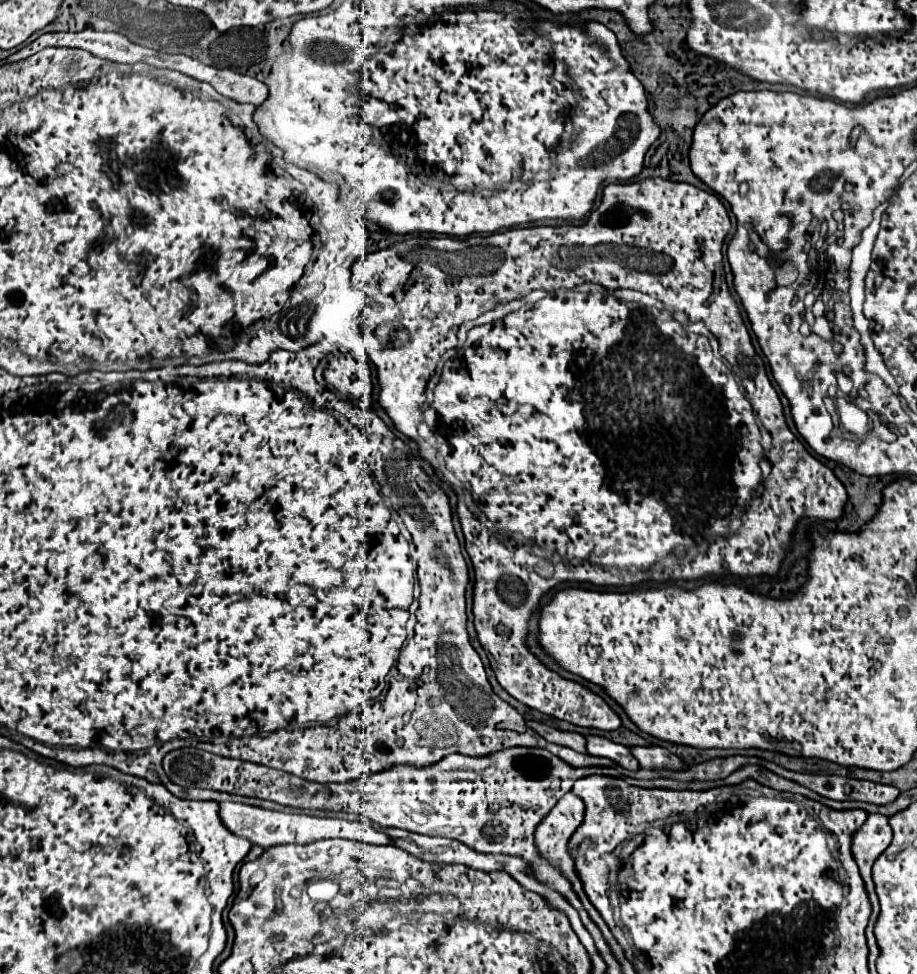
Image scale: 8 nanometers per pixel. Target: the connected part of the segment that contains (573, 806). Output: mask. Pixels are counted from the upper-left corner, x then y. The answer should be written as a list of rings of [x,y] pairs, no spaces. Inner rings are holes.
[[[568,792],[540,822],[540,828],[536,828],[536,846],[540,848],[540,854],[562,870],[562,874],[570,880],[578,896],[586,896],[586,892],[568,852],[568,842],[582,822],[584,802],[572,792]]]

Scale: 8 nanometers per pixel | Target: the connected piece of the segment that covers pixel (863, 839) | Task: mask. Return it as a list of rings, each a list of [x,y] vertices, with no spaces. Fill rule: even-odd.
[[[870,814],[866,818],[866,822],[862,824],[860,830],[854,832],[852,836],[852,856],[860,868],[860,876],[864,880],[864,886],[866,886],[866,892],[868,892],[868,898],[870,898],[870,904],[872,904],[872,914],[870,914],[870,920],[868,920],[868,926],[866,926],[866,936],[874,934],[870,924],[876,920],[880,908],[878,908],[878,896],[874,892],[874,882],[872,882],[872,864],[874,860],[890,846],[890,840],[892,840],[892,830],[888,828],[888,818],[886,816],[880,816],[880,814]]]

